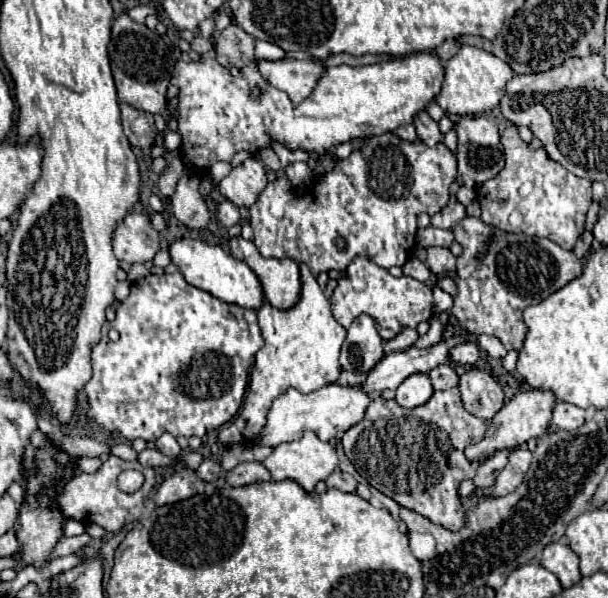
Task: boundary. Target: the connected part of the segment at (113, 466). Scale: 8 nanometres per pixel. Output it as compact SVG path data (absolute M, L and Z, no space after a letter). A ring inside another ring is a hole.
M109 455L109 459L101 465L101 469L93 475L89 473L79 473L75 475L73 479L69 479L61 489L59 493L55 493L55 503L57 507L63 511L63 515L67 519L77 519L81 521L83 525L89 525L89 523L97 523L101 527L105 527L107 531L119 531L127 521L137 521L141 517L141 511L143 511L143 501L145 497L151 493L151 489L155 487L155 479L157 479L157 473L153 467L143 467L139 461L123 461L115 455ZM125 469L137 469L145 475L145 483L139 491L135 493L121 493L117 491L117 485L115 485L115 479L121 471Z

